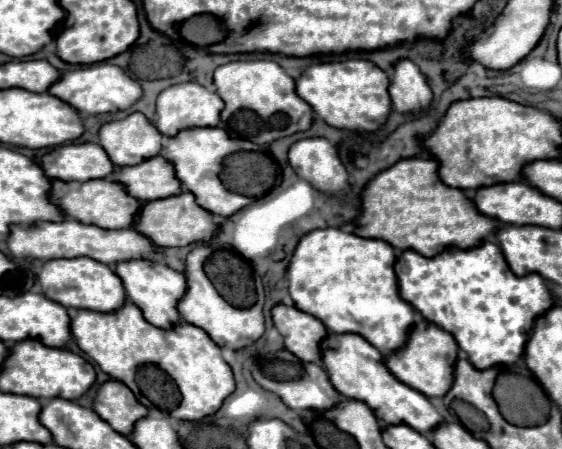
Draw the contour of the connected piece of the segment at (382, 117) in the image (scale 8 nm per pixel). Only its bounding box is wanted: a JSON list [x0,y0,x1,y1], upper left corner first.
[296,60,392,132]

